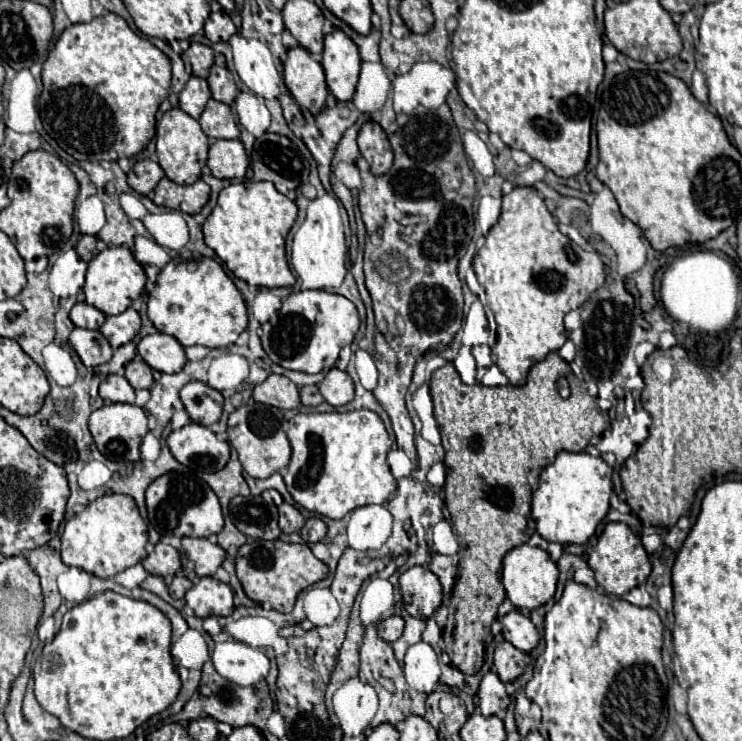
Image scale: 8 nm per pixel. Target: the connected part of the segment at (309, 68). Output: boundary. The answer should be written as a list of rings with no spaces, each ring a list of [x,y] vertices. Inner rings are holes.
[[[303,46],[289,48],[283,78],[297,104],[301,108],[309,108],[311,114],[317,114],[325,106],[325,98],[329,92],[323,68],[311,56],[313,54]]]

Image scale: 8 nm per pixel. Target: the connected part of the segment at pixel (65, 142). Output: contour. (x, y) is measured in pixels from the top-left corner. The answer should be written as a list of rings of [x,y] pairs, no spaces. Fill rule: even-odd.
[[[107,12],[103,16],[93,18],[87,24],[71,24],[69,28],[63,30],[61,38],[57,40],[57,44],[53,46],[53,50],[49,52],[49,56],[43,64],[43,92],[39,98],[39,114],[41,114],[43,128],[47,130],[47,134],[75,160],[89,160],[89,162],[109,160],[109,162],[115,162],[117,158],[123,158],[123,156],[131,158],[131,156],[139,154],[149,144],[149,140],[155,136],[155,114],[157,114],[159,104],[169,96],[169,86],[171,86],[171,62],[169,62],[169,58],[157,46],[153,46],[147,38],[141,38],[139,34],[135,34],[121,16]]]

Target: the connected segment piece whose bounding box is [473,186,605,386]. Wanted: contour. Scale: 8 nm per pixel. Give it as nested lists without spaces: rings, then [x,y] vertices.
[[[517,186],[503,196],[499,222],[489,230],[479,258],[481,264],[473,268],[497,320],[495,364],[513,386],[521,386],[533,364],[565,344],[563,316],[605,284],[603,260],[597,252],[573,252],[571,240],[559,232],[543,198],[531,186]]]

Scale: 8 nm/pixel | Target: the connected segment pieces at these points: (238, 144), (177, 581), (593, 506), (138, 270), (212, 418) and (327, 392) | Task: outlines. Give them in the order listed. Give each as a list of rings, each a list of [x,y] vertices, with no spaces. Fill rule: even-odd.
[[[215,140],[209,148],[207,166],[211,168],[215,178],[243,180],[249,160],[241,140]]]
[[[175,576],[173,582],[171,582],[171,586],[169,586],[169,594],[171,594],[173,598],[183,598],[185,592],[187,592],[191,586],[193,586],[193,582],[191,582],[187,576]]]
[[[559,452],[555,462],[541,472],[541,484],[533,494],[531,516],[537,532],[547,542],[559,544],[587,544],[595,534],[597,524],[609,512],[609,498],[613,492],[611,466],[603,458],[589,456],[585,452]]]
[[[109,246],[89,262],[87,280],[83,286],[85,302],[101,310],[103,314],[121,314],[121,310],[127,310],[133,304],[133,300],[137,300],[143,294],[145,282],[145,270],[133,258],[133,252],[125,246]]]
[[[191,382],[181,390],[181,400],[191,420],[203,426],[211,426],[221,418],[223,396],[203,382]]]
[[[331,368],[327,372],[323,382],[319,384],[319,390],[321,390],[323,398],[335,408],[345,406],[353,400],[353,380],[347,372],[337,370],[337,368]]]

